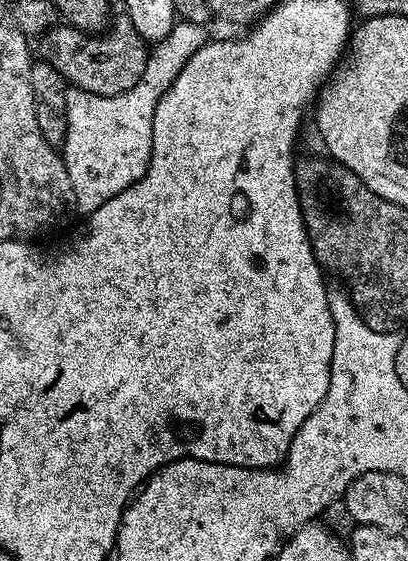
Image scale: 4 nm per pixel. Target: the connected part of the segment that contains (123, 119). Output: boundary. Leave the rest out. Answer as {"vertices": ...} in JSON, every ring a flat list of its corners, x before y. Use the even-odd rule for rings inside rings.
{"vertices":[[175,21,172,32,150,50,144,76,131,90,116,96,96,96,87,90,71,89,66,96,66,140,60,153,66,160,74,189,74,204,89,216,112,196,136,184,146,174,152,148,154,109,190,57,208,41,207,27,196,22]]}

